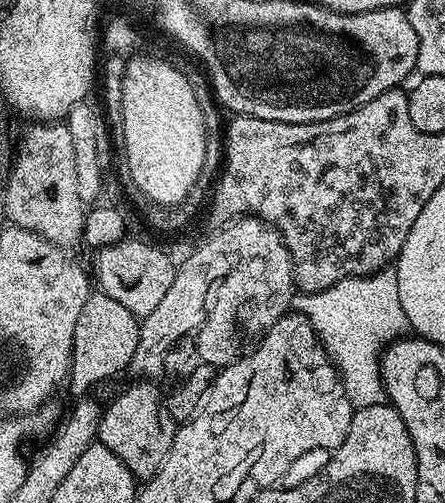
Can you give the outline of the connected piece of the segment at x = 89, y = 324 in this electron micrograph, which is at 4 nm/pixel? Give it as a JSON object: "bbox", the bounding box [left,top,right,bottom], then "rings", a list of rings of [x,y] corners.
{"bbox":[67,292,139,397],"rings":[[[93,292],[86,298],[73,332],[71,372],[67,382],[67,389],[69,388],[73,397],[86,397],[95,384],[123,370],[125,372],[130,367],[139,339],[139,323],[135,314],[112,297]]]}

